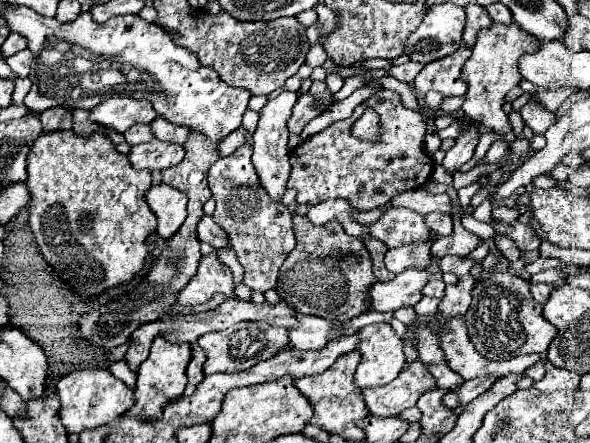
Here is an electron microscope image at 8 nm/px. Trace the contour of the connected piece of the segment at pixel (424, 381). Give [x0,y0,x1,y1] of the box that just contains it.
[363,359,435,417]

